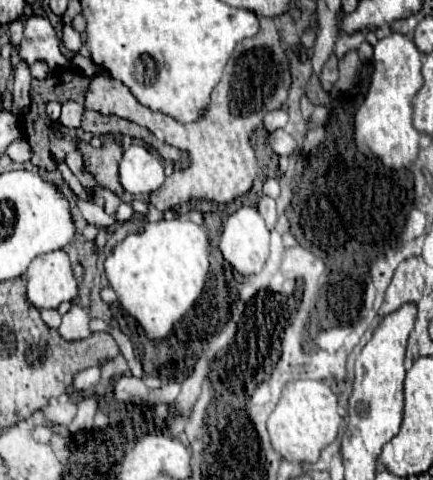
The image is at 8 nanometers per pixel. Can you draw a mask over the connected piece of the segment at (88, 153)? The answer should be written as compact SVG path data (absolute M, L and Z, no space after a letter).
M109 142L103 148L93 148L93 146L79 146L77 148L83 154L83 168L95 176L99 188L107 188L115 192L117 196L123 194L119 176L117 176L117 164L121 158L121 148L117 142Z

